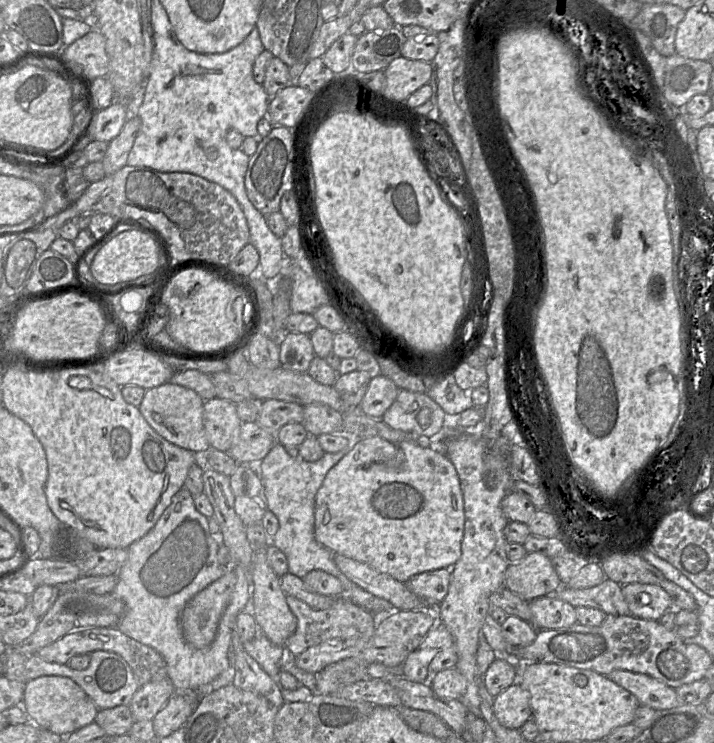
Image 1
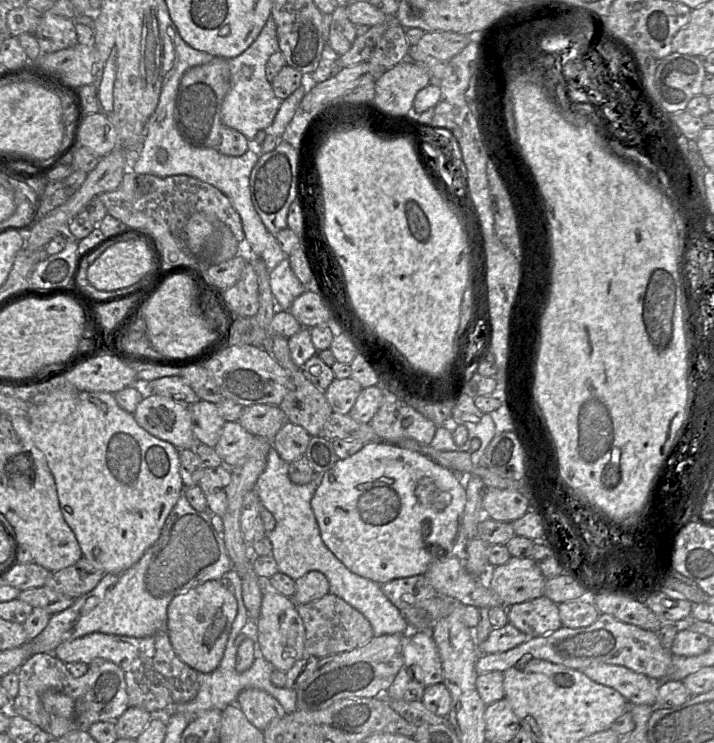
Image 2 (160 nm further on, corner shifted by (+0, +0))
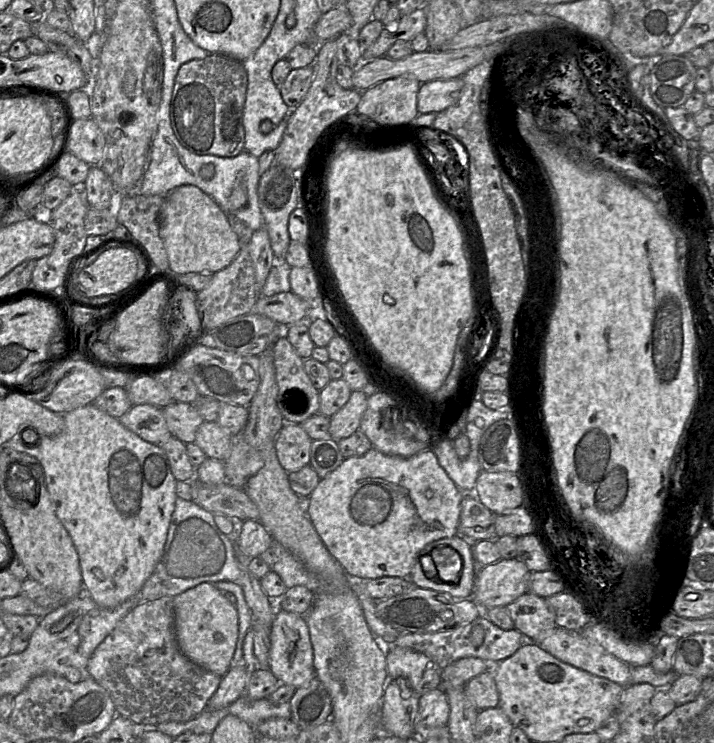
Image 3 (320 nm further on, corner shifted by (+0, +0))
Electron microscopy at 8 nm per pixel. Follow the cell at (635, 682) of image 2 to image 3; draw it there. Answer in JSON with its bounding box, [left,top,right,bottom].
[537,626,631,687]

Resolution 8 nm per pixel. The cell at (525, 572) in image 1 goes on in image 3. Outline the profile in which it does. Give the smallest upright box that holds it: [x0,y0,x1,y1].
[471,559,530,611]

